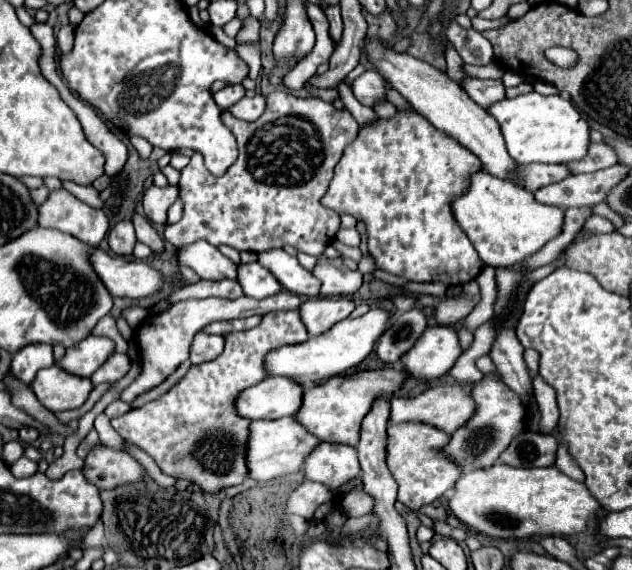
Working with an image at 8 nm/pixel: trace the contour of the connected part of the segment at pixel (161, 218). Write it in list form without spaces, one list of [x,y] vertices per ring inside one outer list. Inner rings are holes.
[[[151,186],[149,190],[143,192],[143,200],[141,200],[145,208],[145,216],[155,224],[167,224],[167,210],[177,200],[177,196],[179,196],[177,186],[167,186],[167,188]]]

